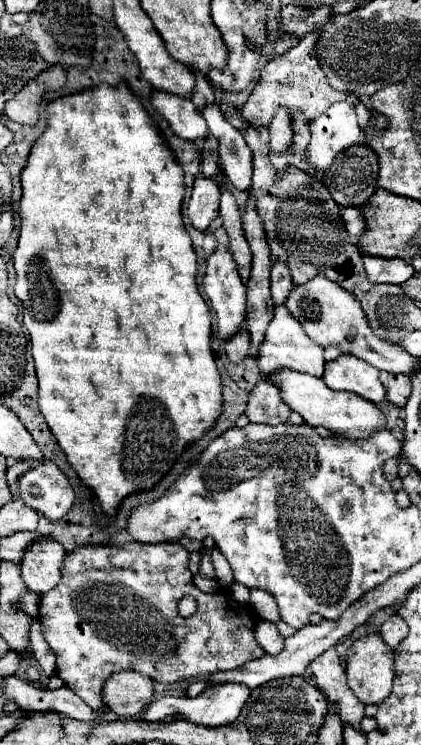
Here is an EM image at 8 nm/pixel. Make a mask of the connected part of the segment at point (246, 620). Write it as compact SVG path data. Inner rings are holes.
M127 543L121 547L85 545L67 553L61 583L41 595L39 621L49 647L57 655L57 677L73 689L93 711L105 709L101 697L105 681L113 673L137 671L157 683L179 683L191 677L211 675L215 671L231 671L243 663L263 657L265 651L255 639L257 617L243 603L235 603L231 593L203 593L193 585L189 571L189 553L179 543L141 545ZM183 595L197 599L197 611L191 617L181 617L177 601Z

